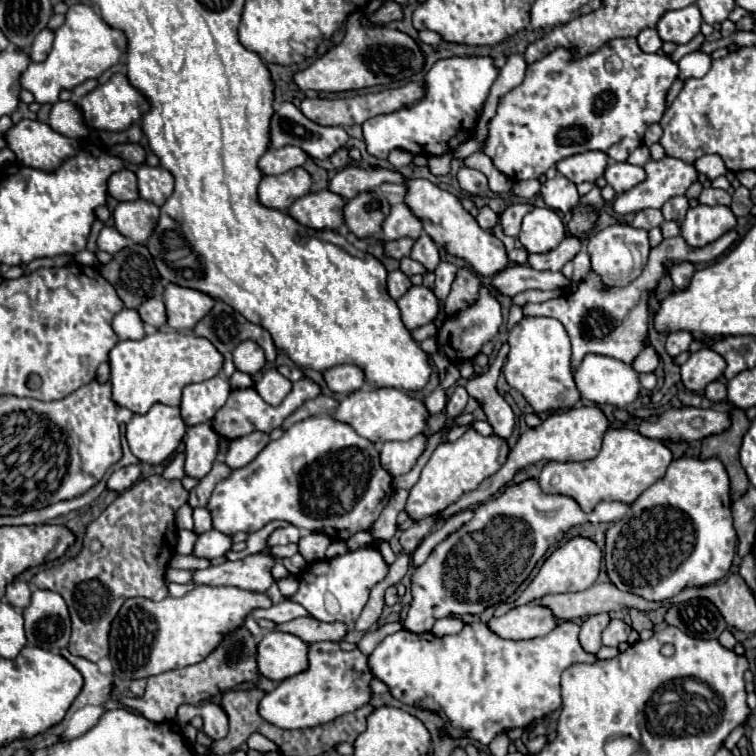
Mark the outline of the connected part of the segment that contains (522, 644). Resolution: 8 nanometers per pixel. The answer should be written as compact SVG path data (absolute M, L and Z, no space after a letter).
M561 621L549 635L513 641L501 639L489 631L487 623L469 623L457 635L437 637L433 633L411 633L407 629L397 631L381 641L375 651L369 655L369 667L377 679L389 685L389 691L395 699L417 705L431 711L441 711L447 717L455 732L465 733L471 739L489 745L497 733L503 733L511 727L525 727L527 723L541 719L553 713L561 705L561 673L573 665L583 661L597 661L595 655L587 653L579 643L579 625L573 621Z

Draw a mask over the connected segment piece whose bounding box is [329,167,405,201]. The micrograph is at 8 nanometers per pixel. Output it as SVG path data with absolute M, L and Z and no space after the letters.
M345 167L343 171L339 171L331 181L329 181L329 189L333 193L339 193L345 201L357 197L359 193L371 191L381 183L403 183L405 177L399 171L389 171L389 169L361 169L361 167Z

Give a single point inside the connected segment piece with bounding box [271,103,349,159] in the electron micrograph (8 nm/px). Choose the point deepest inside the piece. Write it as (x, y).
(289, 126)

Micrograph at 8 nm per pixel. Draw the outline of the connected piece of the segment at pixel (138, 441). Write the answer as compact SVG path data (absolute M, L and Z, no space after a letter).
M155 403L145 415L133 415L127 425L127 441L139 461L159 465L179 447L185 429L179 407Z

